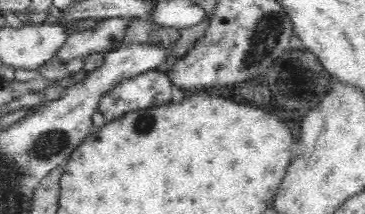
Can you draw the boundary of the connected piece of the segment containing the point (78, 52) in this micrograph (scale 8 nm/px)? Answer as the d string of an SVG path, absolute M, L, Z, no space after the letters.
M106 18L95 23L93 28L72 32L66 36L64 43L54 52L52 59L82 58L86 54L108 53L109 49L120 47L119 39L123 36L125 28L132 20L122 18Z

